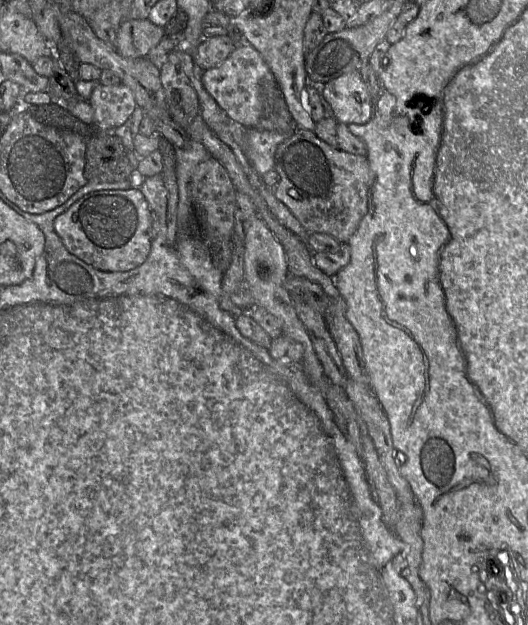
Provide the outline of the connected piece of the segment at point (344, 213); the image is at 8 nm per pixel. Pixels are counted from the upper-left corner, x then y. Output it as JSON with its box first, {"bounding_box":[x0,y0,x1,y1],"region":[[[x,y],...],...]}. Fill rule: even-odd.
{"bounding_box":[272,128,371,244],"region":[[[298,128],[278,145],[274,156],[274,161],[274,170],[279,175],[279,181],[276,187],[272,189],[273,194],[291,211],[295,218],[304,227],[307,234],[315,232],[325,233],[336,238],[340,243],[347,244],[351,237],[355,234],[362,218],[365,216],[368,210],[368,187],[371,179],[371,170],[367,158],[365,156],[345,152],[343,150],[340,150],[338,147],[332,147],[325,141],[318,138],[312,131]]]}

